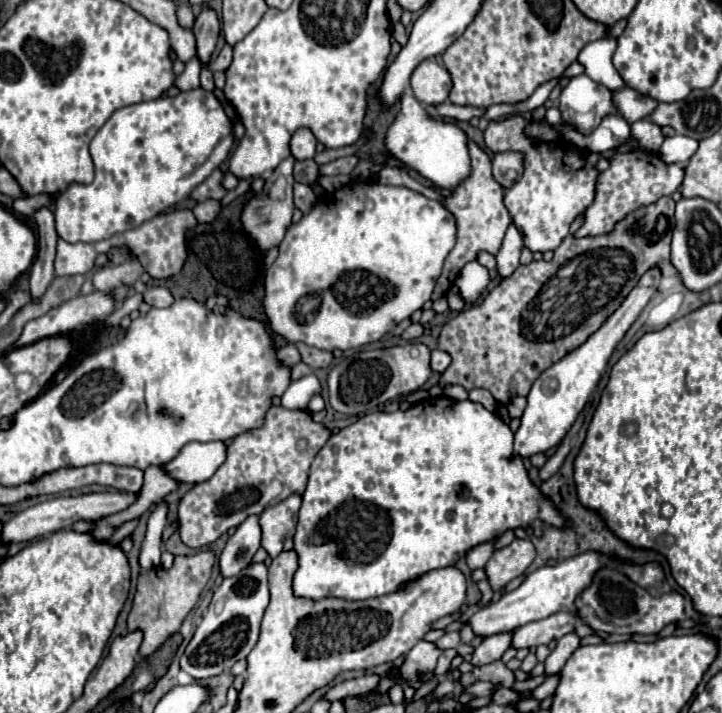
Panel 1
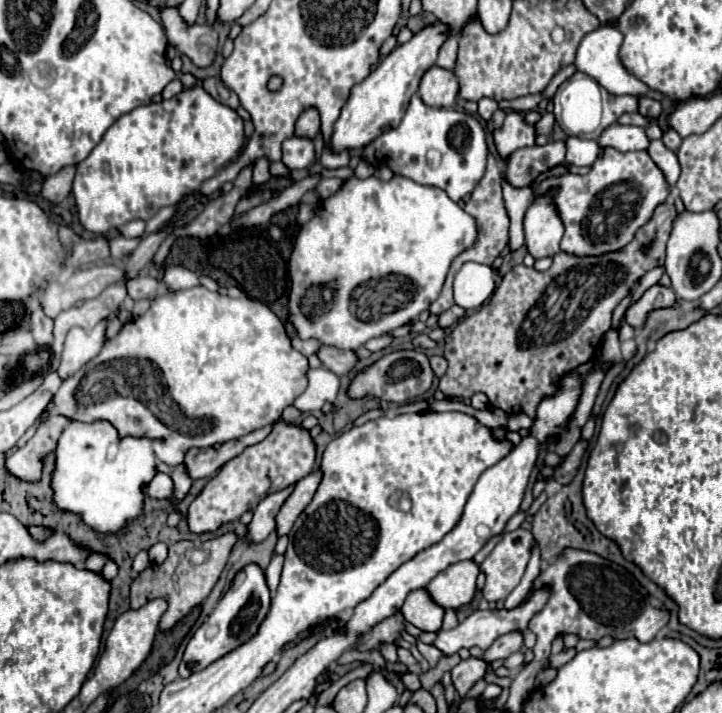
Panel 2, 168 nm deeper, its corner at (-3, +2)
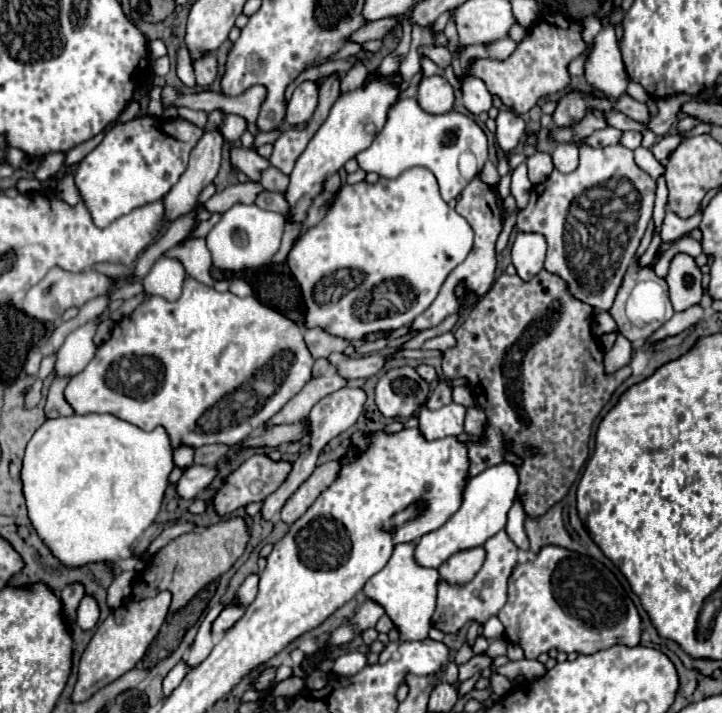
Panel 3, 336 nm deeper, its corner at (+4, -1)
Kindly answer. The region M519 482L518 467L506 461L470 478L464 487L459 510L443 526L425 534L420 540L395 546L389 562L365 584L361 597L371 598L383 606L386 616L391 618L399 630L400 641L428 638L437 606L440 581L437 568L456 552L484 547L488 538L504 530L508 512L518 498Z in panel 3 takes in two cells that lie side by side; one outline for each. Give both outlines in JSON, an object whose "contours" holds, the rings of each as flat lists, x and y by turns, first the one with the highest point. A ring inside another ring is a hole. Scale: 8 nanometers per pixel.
{"contours":[[[506,461,486,468,474,478,470,478,464,487,463,502,459,510,455,511,443,526,416,541,415,562,422,568,437,569,456,552,484,547,488,538,504,530,508,512,518,498,519,482,518,467]],[[408,542,395,546,389,562,368,580,361,595,383,606,386,616,391,618,395,628,399,630,400,641,404,642,428,638,432,616,437,606,440,581,437,569,422,568,415,562,415,545,416,542]]]}

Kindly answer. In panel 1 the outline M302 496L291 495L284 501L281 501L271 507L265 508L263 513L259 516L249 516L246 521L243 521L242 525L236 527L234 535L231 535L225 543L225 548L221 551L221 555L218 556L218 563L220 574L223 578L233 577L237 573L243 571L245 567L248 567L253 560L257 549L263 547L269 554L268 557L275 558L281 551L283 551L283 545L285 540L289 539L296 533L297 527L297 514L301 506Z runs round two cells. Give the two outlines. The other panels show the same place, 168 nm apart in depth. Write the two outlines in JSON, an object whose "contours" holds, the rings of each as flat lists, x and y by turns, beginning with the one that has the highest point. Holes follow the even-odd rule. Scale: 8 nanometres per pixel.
{"contours":[[[291,495,260,513,261,547,267,551,268,557,277,557,283,551,285,540,296,533,301,502,302,496]],[[249,516,242,525,236,527,218,556,220,574,223,578,233,577,248,567,257,549,261,547,259,516]]]}

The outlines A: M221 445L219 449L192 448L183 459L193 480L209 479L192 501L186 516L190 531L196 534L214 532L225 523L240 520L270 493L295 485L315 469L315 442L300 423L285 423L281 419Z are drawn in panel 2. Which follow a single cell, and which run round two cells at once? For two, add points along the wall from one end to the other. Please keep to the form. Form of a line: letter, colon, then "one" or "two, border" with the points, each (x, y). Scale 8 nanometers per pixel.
A: two, border (275, 423), (271, 431), (259, 442), (251, 444), (240, 454), (230, 458), (208, 478)

